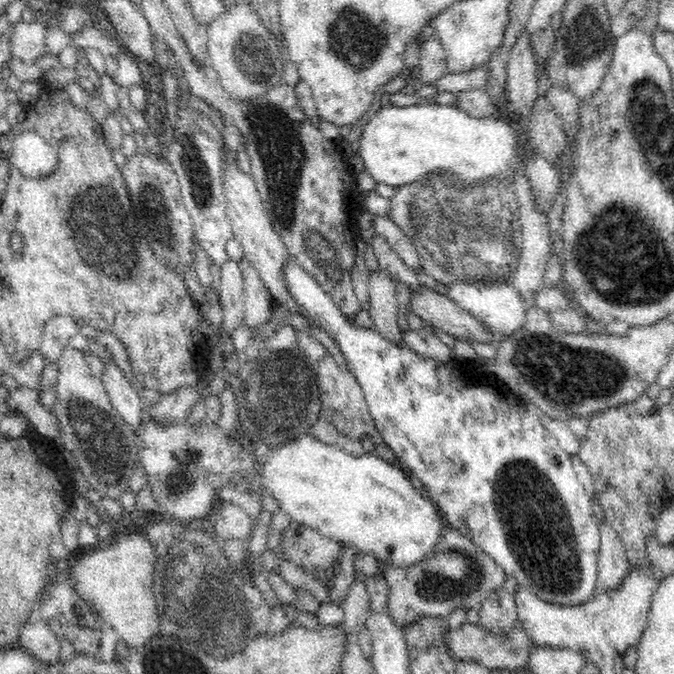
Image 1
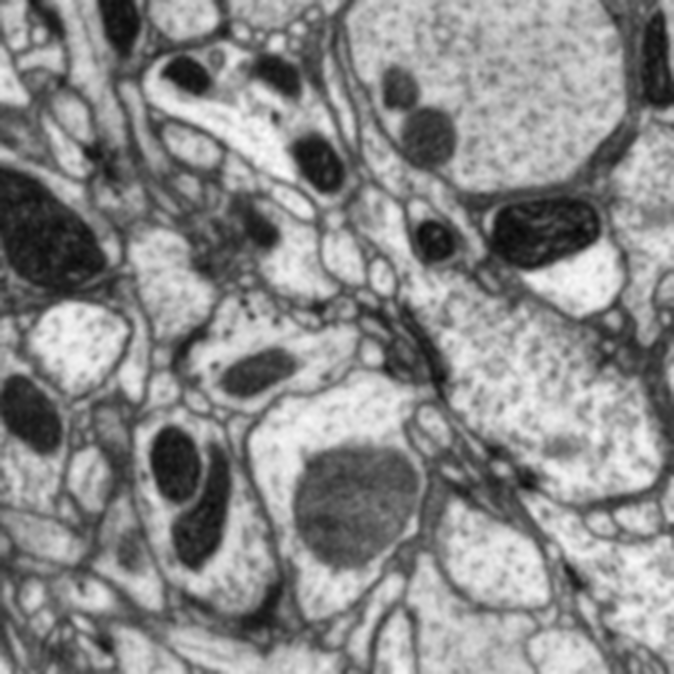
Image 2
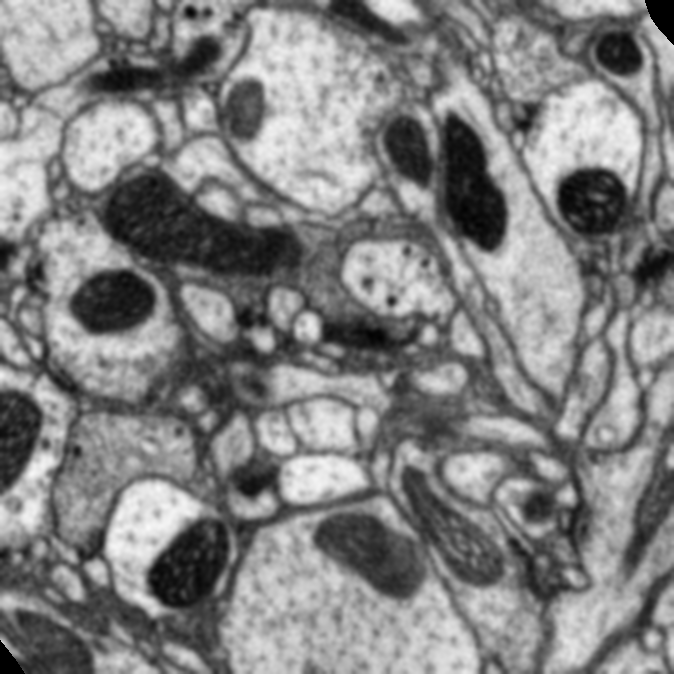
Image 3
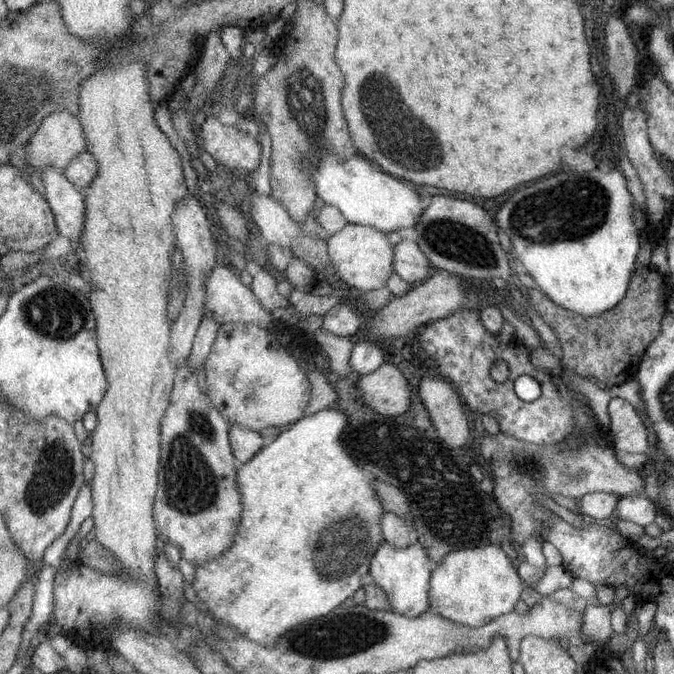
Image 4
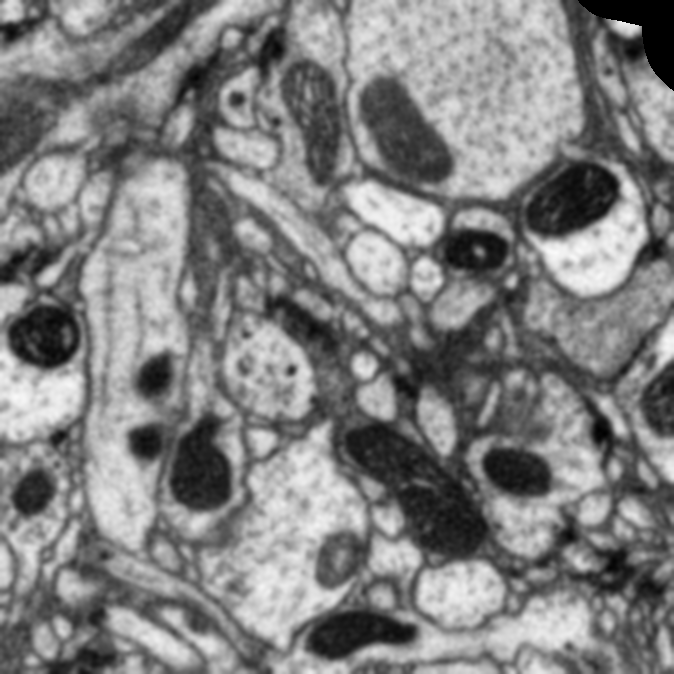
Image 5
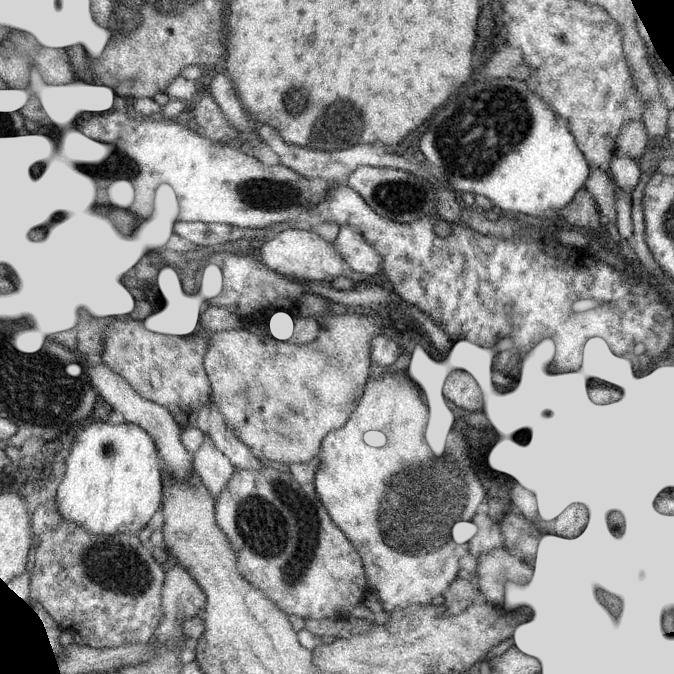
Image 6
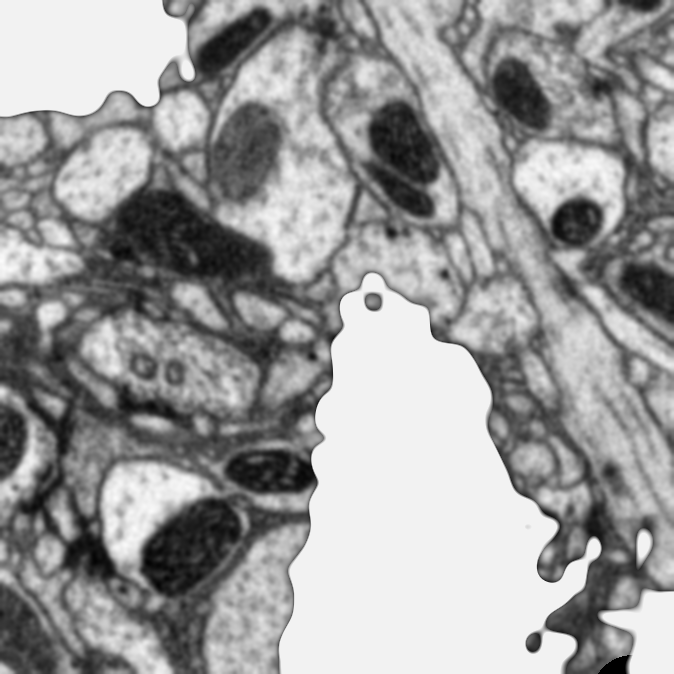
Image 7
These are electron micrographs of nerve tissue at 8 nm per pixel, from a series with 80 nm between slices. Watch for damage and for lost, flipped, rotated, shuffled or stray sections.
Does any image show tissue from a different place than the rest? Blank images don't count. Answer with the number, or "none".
1

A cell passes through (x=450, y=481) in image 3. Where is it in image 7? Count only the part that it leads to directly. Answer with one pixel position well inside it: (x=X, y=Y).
(x=529, y=458)

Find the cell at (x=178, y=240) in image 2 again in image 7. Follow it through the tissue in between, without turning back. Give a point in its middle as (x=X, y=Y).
(x=497, y=317)

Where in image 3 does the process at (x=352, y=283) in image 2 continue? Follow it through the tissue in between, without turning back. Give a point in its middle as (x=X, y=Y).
(x=321, y=424)

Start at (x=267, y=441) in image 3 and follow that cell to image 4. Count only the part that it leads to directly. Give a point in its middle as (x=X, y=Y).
(x=411, y=265)

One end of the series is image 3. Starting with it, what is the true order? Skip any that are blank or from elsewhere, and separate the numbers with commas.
3, 5, 4, 7, 6, 2

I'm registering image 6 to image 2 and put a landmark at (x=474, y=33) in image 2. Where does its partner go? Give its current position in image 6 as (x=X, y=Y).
(x=333, y=15)

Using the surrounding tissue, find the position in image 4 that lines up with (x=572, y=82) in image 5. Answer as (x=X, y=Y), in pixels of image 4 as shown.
(x=579, y=84)

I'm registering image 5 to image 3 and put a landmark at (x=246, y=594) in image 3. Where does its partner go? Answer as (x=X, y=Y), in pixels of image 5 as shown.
(x=538, y=150)

